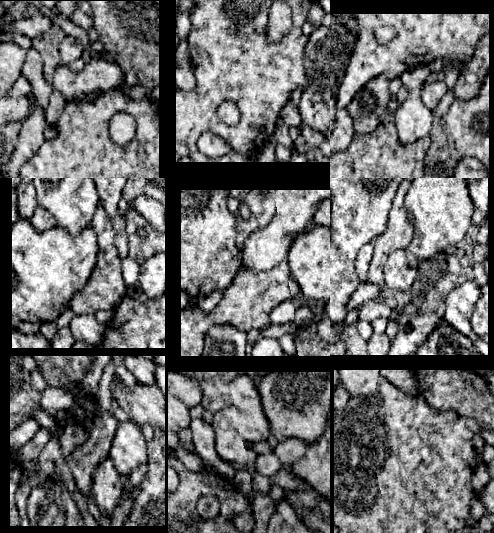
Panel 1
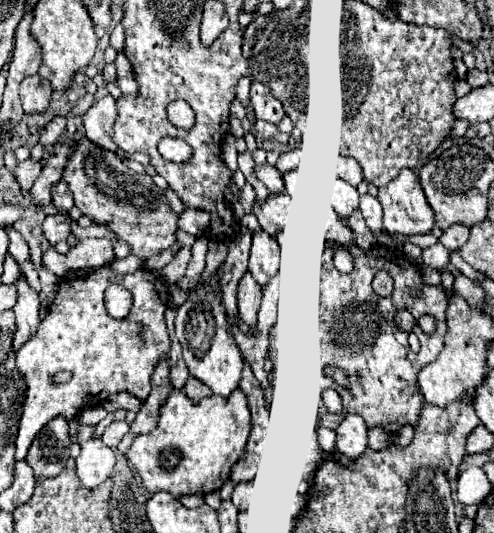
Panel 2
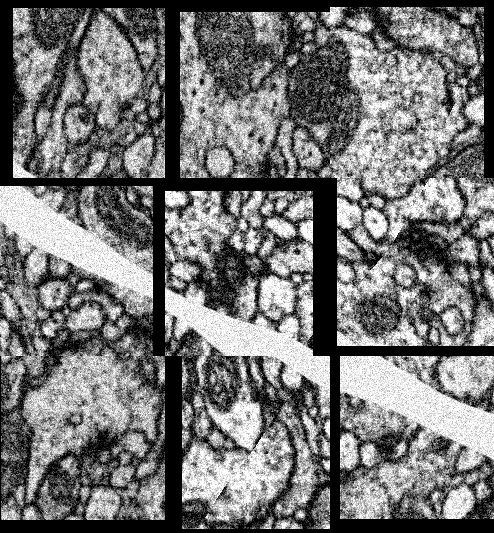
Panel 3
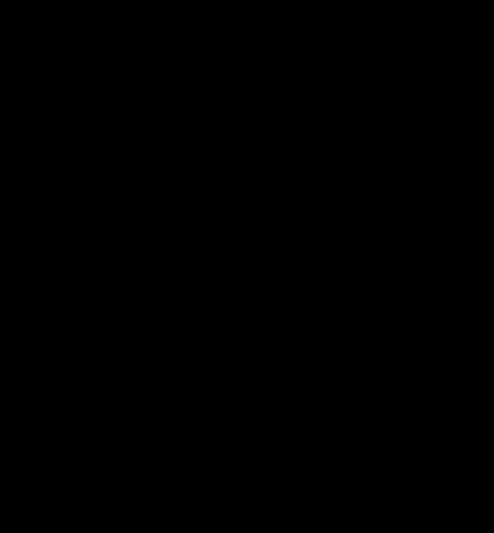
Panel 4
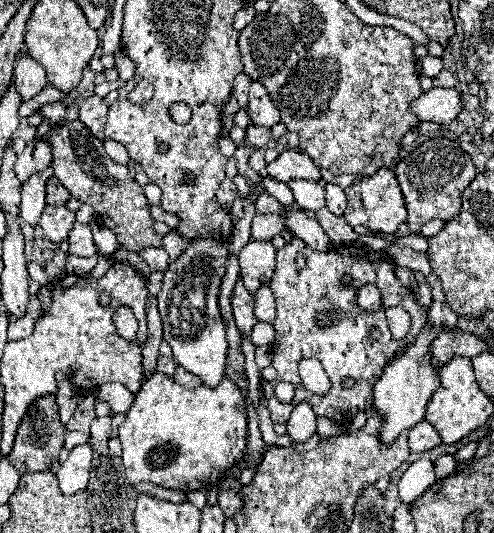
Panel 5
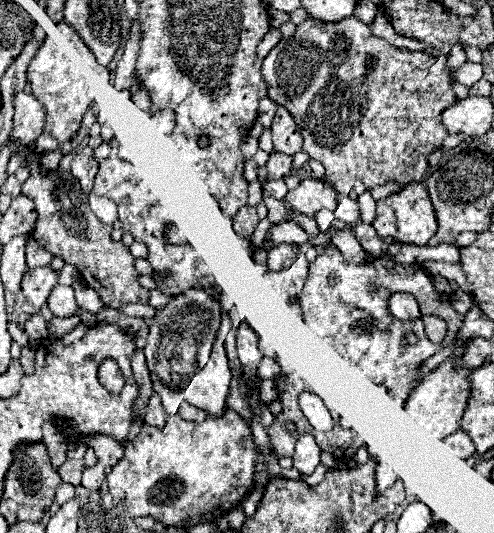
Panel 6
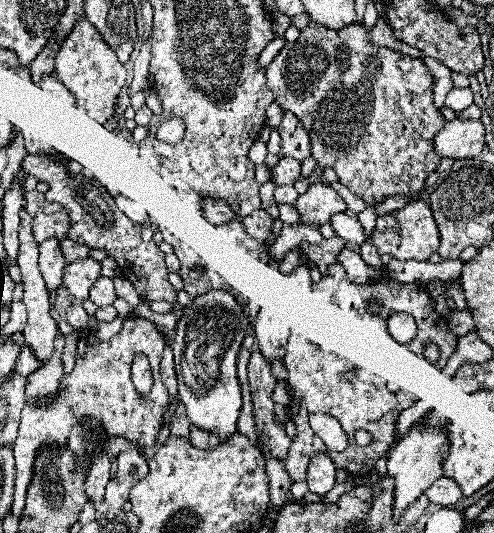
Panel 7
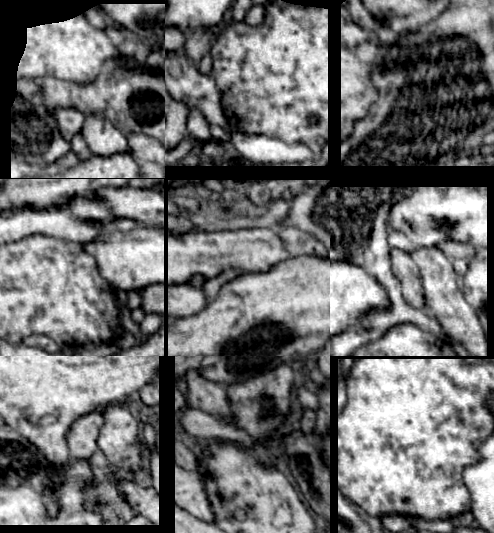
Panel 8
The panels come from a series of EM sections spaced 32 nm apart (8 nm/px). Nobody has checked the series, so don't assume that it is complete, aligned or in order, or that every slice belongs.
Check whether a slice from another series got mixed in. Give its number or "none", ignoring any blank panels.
8

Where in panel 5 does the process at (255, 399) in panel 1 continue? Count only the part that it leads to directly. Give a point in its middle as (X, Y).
(377, 202)

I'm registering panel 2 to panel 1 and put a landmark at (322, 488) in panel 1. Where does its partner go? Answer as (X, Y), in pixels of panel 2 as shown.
(490, 272)

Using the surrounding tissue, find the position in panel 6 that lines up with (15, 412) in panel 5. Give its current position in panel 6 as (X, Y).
(4, 463)

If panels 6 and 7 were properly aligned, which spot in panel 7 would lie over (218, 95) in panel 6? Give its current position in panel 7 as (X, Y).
(224, 103)

